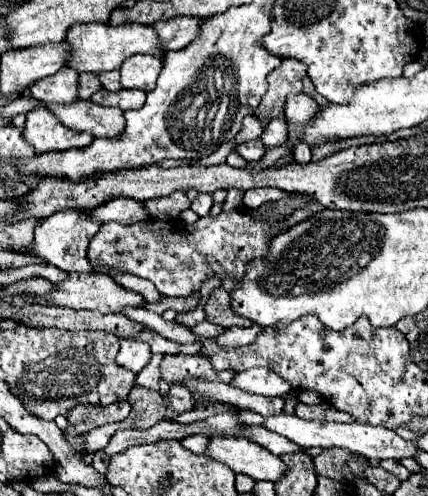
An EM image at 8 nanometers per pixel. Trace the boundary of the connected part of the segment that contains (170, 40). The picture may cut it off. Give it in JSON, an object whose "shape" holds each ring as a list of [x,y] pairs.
{"shape":[[[178,16],[170,20],[158,20],[154,24],[154,30],[158,32],[164,50],[180,50],[200,36],[202,22],[206,20],[196,16]]]}

